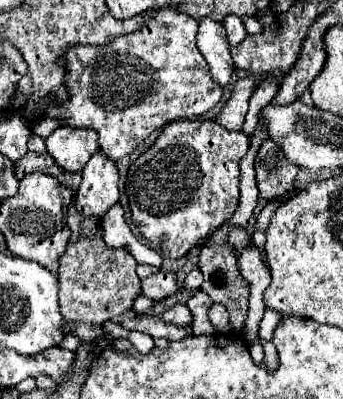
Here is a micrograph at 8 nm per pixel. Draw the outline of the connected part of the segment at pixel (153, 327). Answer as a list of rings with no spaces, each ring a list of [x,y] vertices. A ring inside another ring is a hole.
[[[141,316],[141,318],[125,318],[119,322],[125,330],[139,330],[153,338],[169,338],[169,340],[181,340],[191,334],[191,328],[179,328],[175,324],[165,324],[163,320],[155,316]]]

